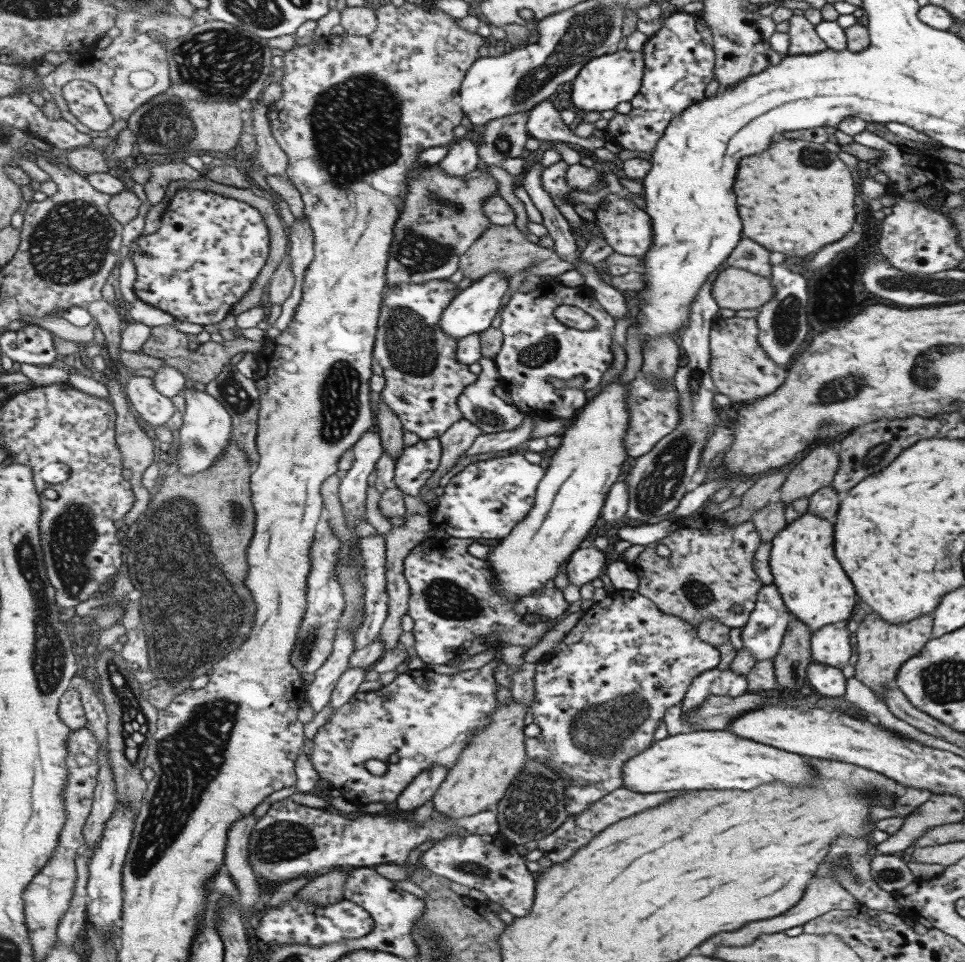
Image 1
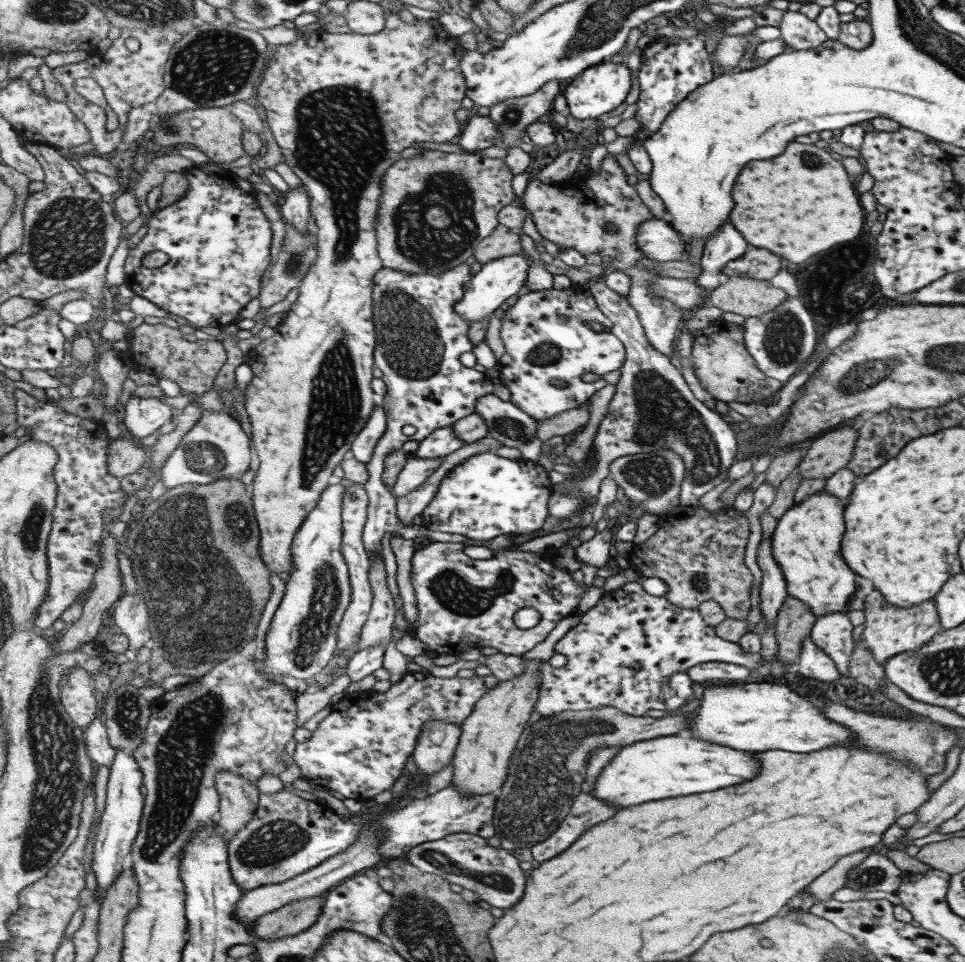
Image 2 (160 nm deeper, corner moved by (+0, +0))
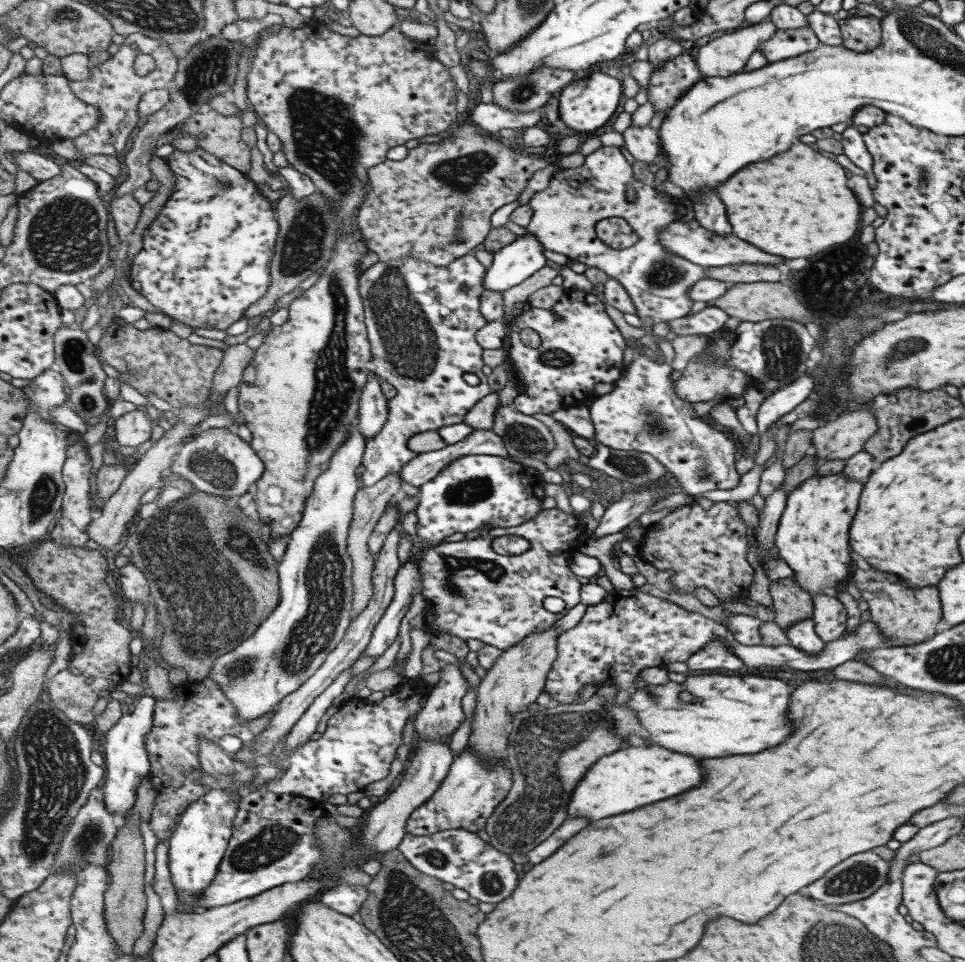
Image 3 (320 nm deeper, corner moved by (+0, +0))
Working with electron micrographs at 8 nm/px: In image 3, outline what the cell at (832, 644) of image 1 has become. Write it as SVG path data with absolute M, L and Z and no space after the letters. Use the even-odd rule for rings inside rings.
M823 593L813 595L811 622L814 632L824 642L834 641L846 631L846 610L836 599Z

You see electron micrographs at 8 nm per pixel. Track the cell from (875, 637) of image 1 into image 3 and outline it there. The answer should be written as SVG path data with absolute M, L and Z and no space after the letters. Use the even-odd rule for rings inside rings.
M851 556L851 576L860 597L867 603L870 620L877 625L889 647L897 647L903 644L917 644L933 638L935 626L942 619L941 603L938 597L936 585L921 588L910 587L903 579L895 578L893 574L883 574L879 570L867 568L861 558Z

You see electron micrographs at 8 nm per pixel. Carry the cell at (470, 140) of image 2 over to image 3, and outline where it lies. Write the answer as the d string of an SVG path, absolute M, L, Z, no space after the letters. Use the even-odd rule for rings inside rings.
M479 103L471 113L472 123L485 135L499 138L501 128L511 128L519 132L536 124L541 118L541 110L531 112L511 112L493 103Z

